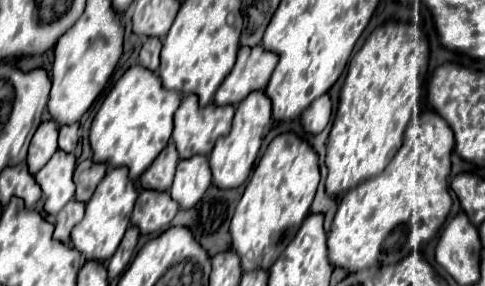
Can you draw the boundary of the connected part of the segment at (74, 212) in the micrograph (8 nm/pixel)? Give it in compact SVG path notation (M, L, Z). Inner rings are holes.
M69 201L57 215L55 221L55 239L61 243L69 243L69 233L71 229L83 219L85 215L85 205L77 203L77 201Z

